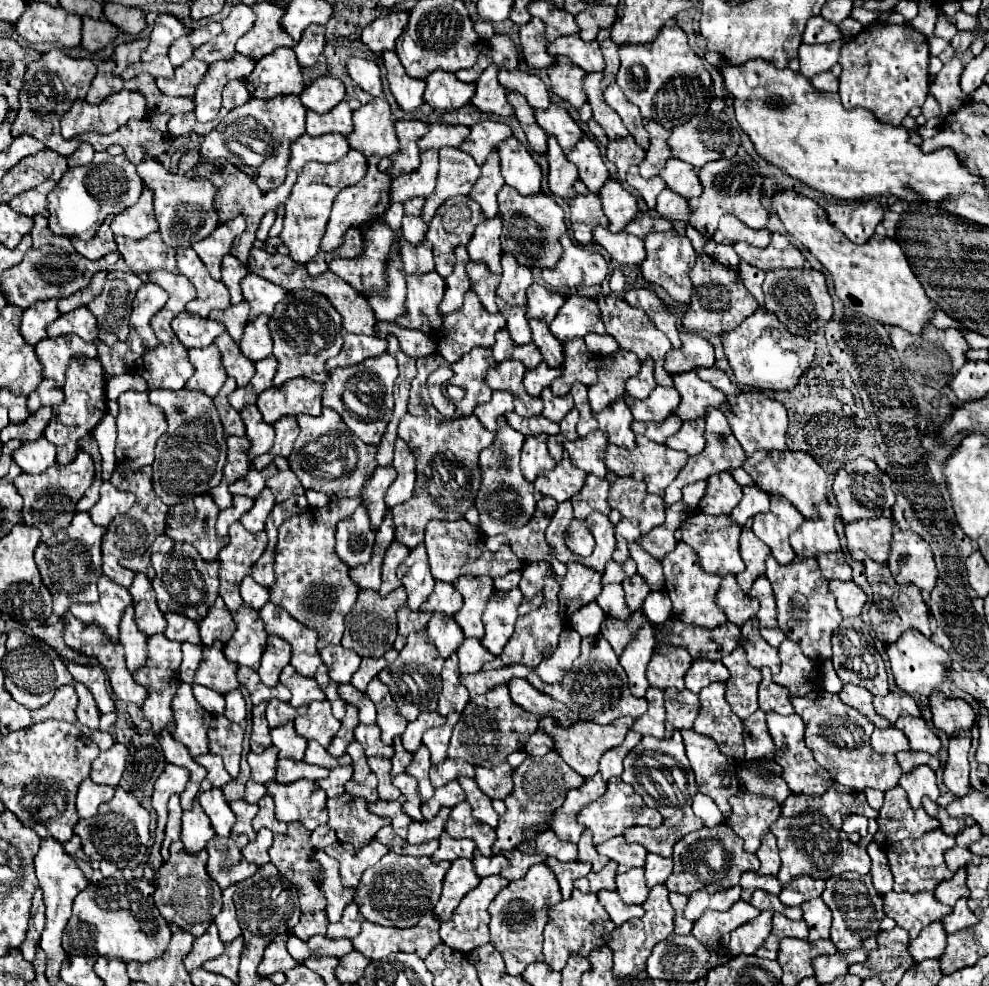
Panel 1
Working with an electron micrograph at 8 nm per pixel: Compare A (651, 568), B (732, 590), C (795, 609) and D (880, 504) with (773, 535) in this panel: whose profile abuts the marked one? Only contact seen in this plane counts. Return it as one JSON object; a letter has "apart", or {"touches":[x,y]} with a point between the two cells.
{"A":"apart","B":"apart","C":{"touches":[779,562]},"D":"apart"}

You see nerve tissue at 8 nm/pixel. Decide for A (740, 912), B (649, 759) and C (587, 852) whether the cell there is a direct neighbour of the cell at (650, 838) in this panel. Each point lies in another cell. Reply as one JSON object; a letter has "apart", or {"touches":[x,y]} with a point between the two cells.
{"A":"apart","B":{"touches":[678,810]},"C":"apart"}

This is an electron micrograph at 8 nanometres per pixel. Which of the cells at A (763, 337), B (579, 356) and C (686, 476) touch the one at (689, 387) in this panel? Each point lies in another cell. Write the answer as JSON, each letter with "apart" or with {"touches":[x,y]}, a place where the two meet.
{"A":"apart","B":"apart","C":{"touches":[709,406]}}

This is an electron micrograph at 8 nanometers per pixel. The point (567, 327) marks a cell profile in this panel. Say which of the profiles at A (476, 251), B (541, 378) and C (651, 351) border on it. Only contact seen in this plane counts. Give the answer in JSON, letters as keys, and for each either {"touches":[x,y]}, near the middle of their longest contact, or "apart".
{"A":"apart","B":"apart","C":{"touches":[600,315]}}

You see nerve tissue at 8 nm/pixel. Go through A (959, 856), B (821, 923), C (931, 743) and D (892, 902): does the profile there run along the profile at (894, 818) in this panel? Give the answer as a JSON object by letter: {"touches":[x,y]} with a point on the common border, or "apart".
{"A":"apart","B":"apart","C":"apart","D":"apart"}

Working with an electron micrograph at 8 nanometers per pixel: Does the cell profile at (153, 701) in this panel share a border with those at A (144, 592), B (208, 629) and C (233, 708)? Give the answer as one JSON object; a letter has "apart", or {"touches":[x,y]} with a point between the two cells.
{"A":{"touches":[156,633]},"B":"apart","C":"apart"}

